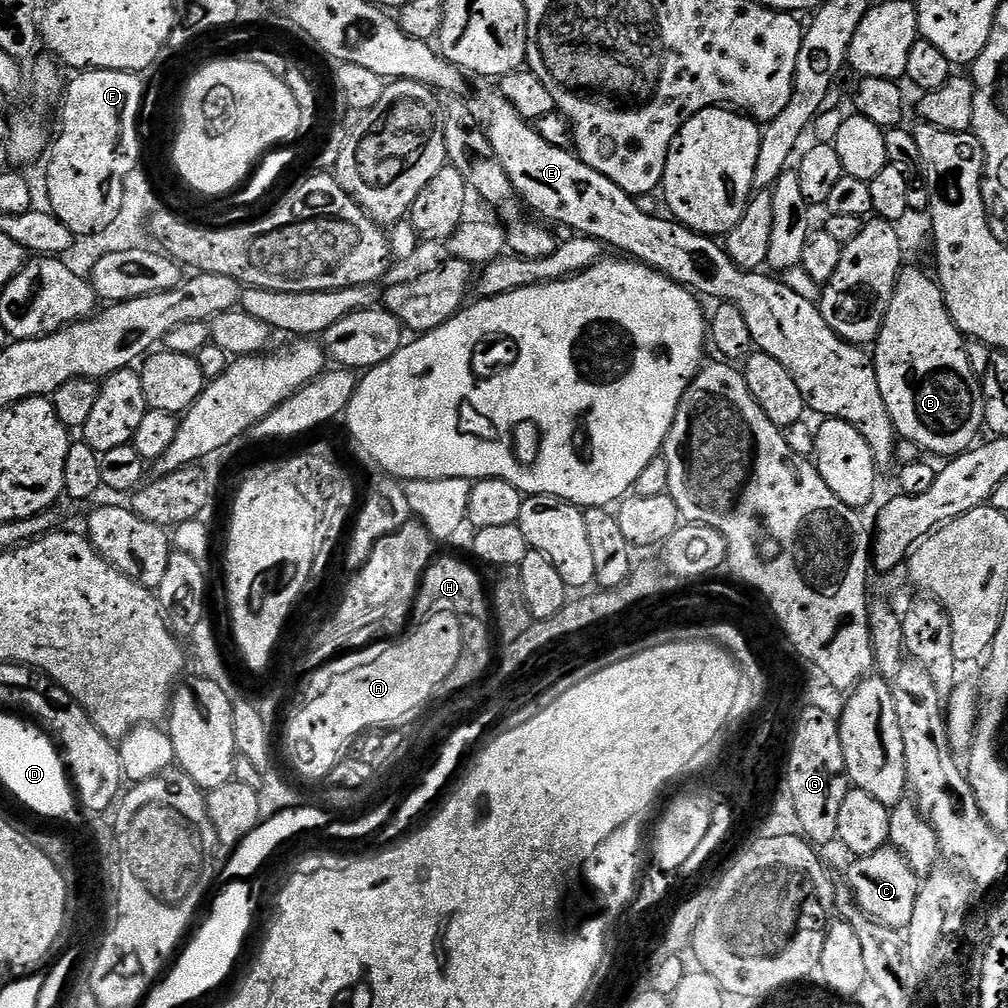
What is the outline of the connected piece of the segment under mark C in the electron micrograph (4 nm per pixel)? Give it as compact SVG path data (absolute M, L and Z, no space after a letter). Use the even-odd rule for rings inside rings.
M885 846L874 854L861 856L851 861L852 869L848 872L847 887L852 890L852 899L871 920L893 930L907 929L914 913L915 900L921 888L921 877L914 874L910 862L897 848Z

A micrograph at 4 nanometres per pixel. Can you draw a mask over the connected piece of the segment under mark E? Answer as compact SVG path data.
M493 94L484 104L484 112L482 120L486 125L490 146L494 146L494 154L498 162L502 162L502 170L506 170L517 197L529 209L532 207L531 211L537 217L553 225L565 224L566 227L572 228L568 230L573 233L598 240L601 245L608 247L609 244L610 247L620 251L617 253L647 264L649 268L655 268L663 276L669 276L675 284L690 288L701 297L717 296L715 298L717 301L736 304L738 310L742 310L742 315L746 317L746 326L750 326L753 345L759 351L770 354L770 358L782 362L782 366L786 366L786 371L790 373L790 378L794 378L805 405L811 411L813 408L820 418L845 420L850 426L854 426L858 434L866 438L866 446L870 446L874 454L877 469L893 467L898 433L890 418L890 410L886 410L886 402L882 402L882 390L878 390L873 357L869 353L867 356L864 353L867 351L863 347L843 340L838 333L835 333L827 325L815 303L790 290L790 286L784 284L783 279L776 277L775 280L774 277L767 276L772 275L767 271L740 268L728 257L727 247L713 237L690 230L685 224L679 224L674 219L663 220L660 216L651 216L650 213L643 212L633 197L627 196L622 189L614 186L610 178L598 174L598 170L586 166L586 162L582 162L575 151L568 149L567 152L566 149L551 144L546 137L540 136L539 130L536 129L539 127L524 120L518 114L518 110L514 110L514 106L506 102L504 96Z

